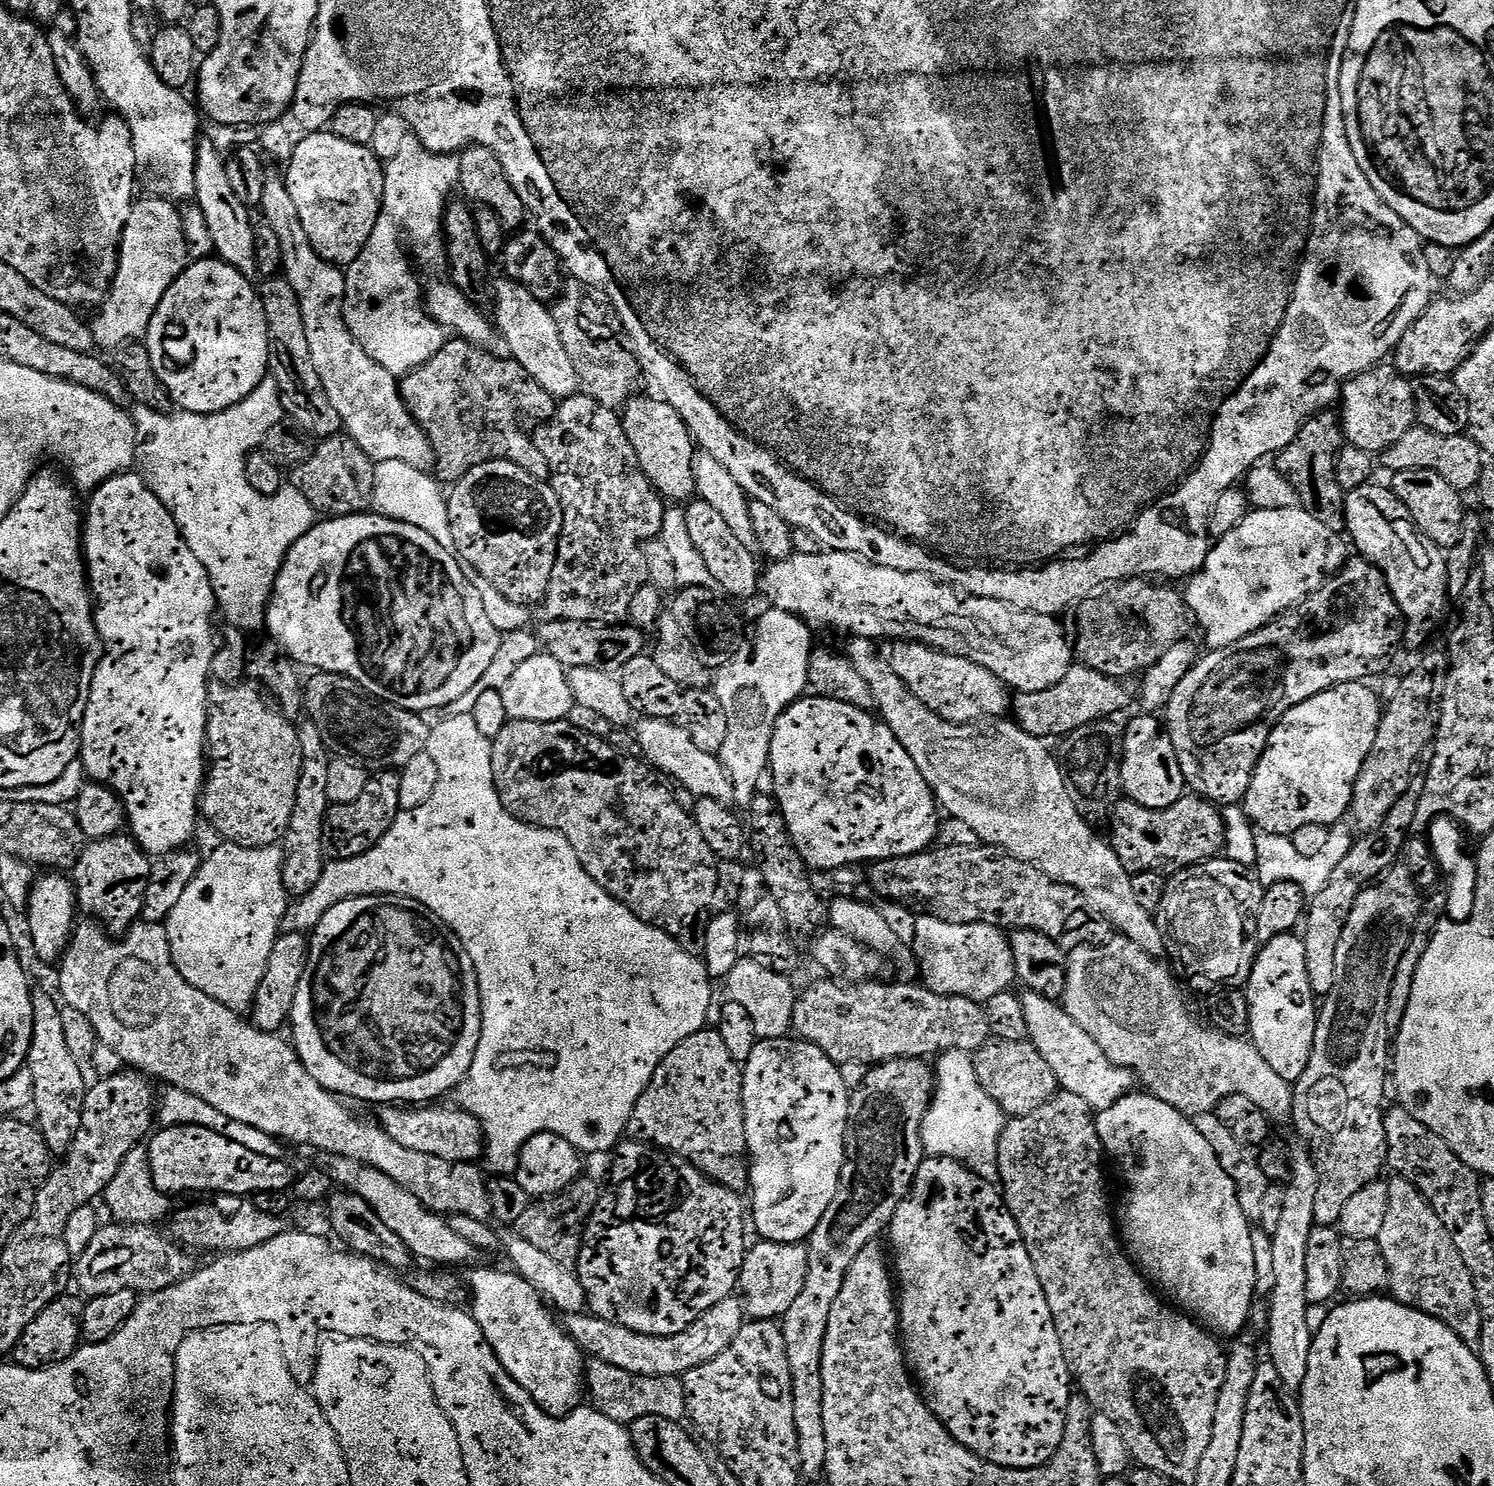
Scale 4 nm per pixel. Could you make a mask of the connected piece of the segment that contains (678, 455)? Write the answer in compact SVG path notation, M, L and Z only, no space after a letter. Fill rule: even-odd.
M637 394L628 401L622 412L624 428L640 459L640 465L661 497L672 502L688 502L696 492L693 476L694 437L680 411L668 404L664 398L655 400L652 396Z

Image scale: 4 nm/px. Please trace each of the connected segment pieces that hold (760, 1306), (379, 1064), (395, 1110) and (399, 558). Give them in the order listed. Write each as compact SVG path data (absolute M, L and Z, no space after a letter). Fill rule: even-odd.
M756 1242L747 1249L744 1265L740 1267L739 1291L744 1291L742 1303L749 1317L758 1320L776 1320L798 1298L802 1282L806 1282L808 1250L803 1243L779 1244L778 1242Z
M366 895L352 896L338 901L326 910L315 928L310 932L308 961L304 967L302 980L298 982L298 994L294 994L294 1006L290 1017L292 1028L291 1043L303 1061L307 1070L324 1088L329 1088L341 1097L353 1096L356 1100L384 1100L380 1102L432 1102L443 1092L455 1089L474 1062L478 1050L480 1031L482 1030L482 1010L480 1009L480 991L474 962L458 934L435 912L413 900L411 896Z
M432 1102L427 1106L384 1106L378 1115L378 1123L407 1148L438 1154L447 1160L479 1161L486 1148L484 1126L479 1118L465 1108L447 1108L440 1103L444 1102Z
M361 514L352 516L335 516L331 518L321 519L319 522L313 524L312 529L306 534L302 534L302 538L298 538L298 542L292 544L292 548L285 555L284 564L281 566L280 573L277 574L275 588L272 591L272 600L268 604L266 613L266 628L272 631L272 636L285 648L287 655L291 657L297 665L309 664L312 670L319 670L321 672L337 672L340 676L348 676L354 682L358 682L366 689L368 695L375 698L377 701L385 704L396 704L400 708L405 708L411 712L419 712L421 714L428 714L431 708L444 708L447 704L456 704L464 695L467 694L471 688L473 690L481 687L481 680L490 667L490 662L494 659L494 654L498 652L501 641L501 633L497 632L494 622L490 622L490 617L486 615L486 606L482 606L482 598L478 594L478 590L474 590L474 586L470 582L470 578L466 578L464 573L464 564L458 559L457 553L453 551L448 544L440 544L430 533L425 531L417 531L416 525L408 525L404 521L391 520L389 517L384 517L377 514Z

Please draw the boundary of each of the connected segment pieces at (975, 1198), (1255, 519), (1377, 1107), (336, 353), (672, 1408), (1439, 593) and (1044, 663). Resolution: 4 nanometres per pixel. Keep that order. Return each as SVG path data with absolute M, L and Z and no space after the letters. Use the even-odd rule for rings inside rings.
M928 1156L920 1164L912 1188L908 1191L890 1225L894 1256L894 1272L898 1277L898 1332L902 1337L902 1347L907 1363L922 1389L922 1395L928 1401L928 1409L944 1424L944 1429L972 1452L977 1452L983 1460L1003 1468L1040 1468L1047 1464L1062 1446L1066 1430L1068 1404L1074 1395L1074 1377L1068 1370L1066 1354L1042 1290L1034 1262L1026 1250L1026 1242L1018 1230L1018 1222L1010 1214L1001 1189L991 1180L973 1172L967 1164L952 1160L948 1156Z
M1304 506L1249 511L1230 531L1219 537L1217 544L1215 541L1209 547L1206 562L1187 581L1188 588L1185 587L1183 593L1188 601L1189 613L1195 619L1196 616L1200 619L1202 627L1208 628L1213 645L1238 642L1243 636L1269 624L1281 612L1300 603L1316 591L1329 574L1335 574L1344 567L1350 556L1350 548L1345 537L1340 537L1336 530L1333 525L1323 524Z
M1404 862L1397 863L1388 869L1379 880L1373 880L1358 894L1354 902L1354 910L1350 910L1350 918L1346 918L1346 926L1342 930L1342 938L1338 938L1338 954L1334 954L1334 966L1336 967L1336 981L1334 990L1323 997L1322 1003L1318 1008L1316 1018L1316 1029L1314 1030L1314 1046L1310 1050L1310 1062L1306 1062L1306 1070L1302 1070L1302 1078L1294 1082L1292 1089L1292 1110L1290 1119L1296 1123L1296 1128L1302 1135L1308 1136L1307 1147L1310 1149L1312 1161L1316 1164L1316 1169L1320 1175L1318 1182L1318 1195L1314 1198L1314 1218L1317 1225L1330 1224L1339 1225L1342 1218L1342 1210L1362 1186L1370 1186L1370 1182L1381 1179L1385 1174L1384 1163L1390 1160L1388 1143L1386 1142L1386 1126L1384 1125L1384 1114L1386 1103L1384 1104L1384 1087L1390 1084L1390 1033L1386 1030L1386 1002L1390 998L1390 986L1394 982L1394 970L1398 966L1398 961L1402 958L1402 950L1406 950L1406 942L1410 942L1410 934L1414 930L1414 922L1418 918L1422 907L1422 892L1416 885L1416 880L1412 877L1410 869Z
M268 179L262 190L259 207L264 208L265 214L268 215L265 216L266 222L274 228L274 233L278 234L281 240L282 268L286 279L298 294L298 302L302 306L302 322L306 322L306 338L310 341L310 354L314 358L314 366L318 366L318 378L322 378L322 386L330 402L334 402L334 410L338 410L343 431L373 462L398 459L416 468L431 469L434 464L431 441L400 396L397 377L384 365L370 358L370 354L366 354L366 350L357 342L354 334L350 334L344 321L344 272L337 265L321 258L314 250L306 229L302 226L302 218L298 218L298 206L290 196L287 183L283 179Z
M589 1359L586 1364L586 1396L591 1407L614 1422L631 1426L642 1416L680 1418L687 1413L684 1381L679 1376L639 1376L610 1362Z
M1369 482L1351 489L1344 497L1344 514L1342 524L1348 527L1347 535L1350 537L1350 544L1356 548L1363 559L1371 561L1382 570L1394 598L1398 602L1402 614L1408 621L1406 628L1406 644L1412 648L1423 649L1424 643L1428 640L1427 630L1432 632L1444 620L1444 611L1448 608L1450 597L1448 595L1448 557L1445 549L1435 544L1429 536L1420 531L1420 527L1412 521L1410 510L1399 498L1392 493L1391 487L1384 488L1377 482Z
M820 550L824 552L793 551L792 555L769 563L762 576L762 584L772 595L771 603L783 612L800 617L809 625L829 624L852 638L880 642L883 636L893 639L918 640L934 648L967 655L986 665L1003 680L1009 689L1033 692L1058 682L1074 663L1074 644L1070 632L1059 624L1056 616L1019 608L993 596L965 594L951 583L935 580L932 572L907 572L890 566L880 566L873 560L853 552Z

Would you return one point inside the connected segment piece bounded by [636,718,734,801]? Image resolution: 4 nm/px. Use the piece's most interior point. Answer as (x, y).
(668, 747)

